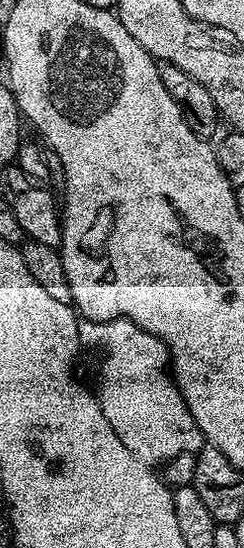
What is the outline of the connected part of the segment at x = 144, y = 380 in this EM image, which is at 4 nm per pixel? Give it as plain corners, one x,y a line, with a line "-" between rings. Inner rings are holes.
125,317
106,323
80,319
77,334
82,347
93,346
105,352
104,380
97,397
107,422
136,457
158,466
183,453
196,455
203,449
204,436
173,380
169,351
161,340

